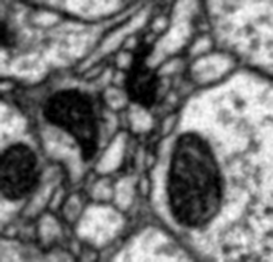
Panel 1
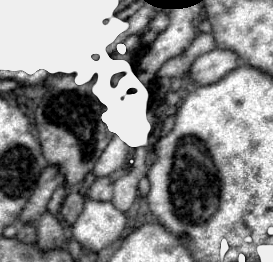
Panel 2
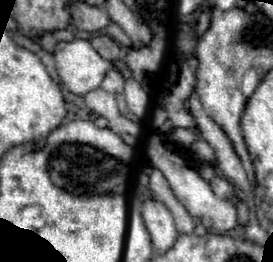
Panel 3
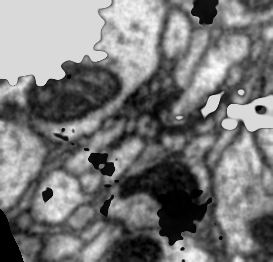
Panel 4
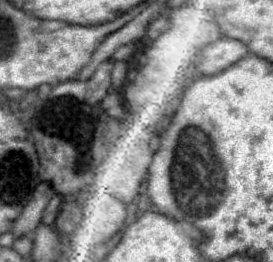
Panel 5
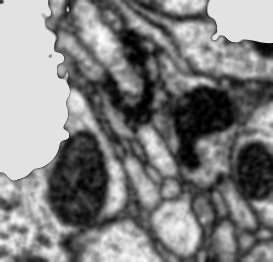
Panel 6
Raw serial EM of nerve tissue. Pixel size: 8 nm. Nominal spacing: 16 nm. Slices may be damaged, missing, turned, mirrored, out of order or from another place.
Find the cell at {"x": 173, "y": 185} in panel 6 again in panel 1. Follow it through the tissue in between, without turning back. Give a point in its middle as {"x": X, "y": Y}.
{"x": 102, "y": 191}

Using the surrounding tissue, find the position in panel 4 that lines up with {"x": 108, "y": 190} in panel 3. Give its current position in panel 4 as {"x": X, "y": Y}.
{"x": 93, "y": 73}

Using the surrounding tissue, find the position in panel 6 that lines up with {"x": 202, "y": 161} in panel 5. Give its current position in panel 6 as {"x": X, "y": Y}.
{"x": 73, "y": 168}

